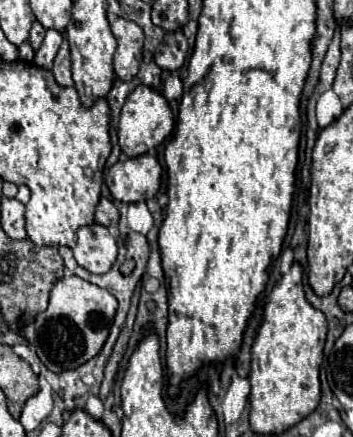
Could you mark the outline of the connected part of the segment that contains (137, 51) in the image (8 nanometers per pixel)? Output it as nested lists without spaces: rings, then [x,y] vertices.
[[[115,19],[111,23],[111,31],[117,39],[117,51],[115,51],[115,75],[121,81],[131,81],[141,63],[141,49],[143,49],[143,29],[129,21],[129,19]]]

